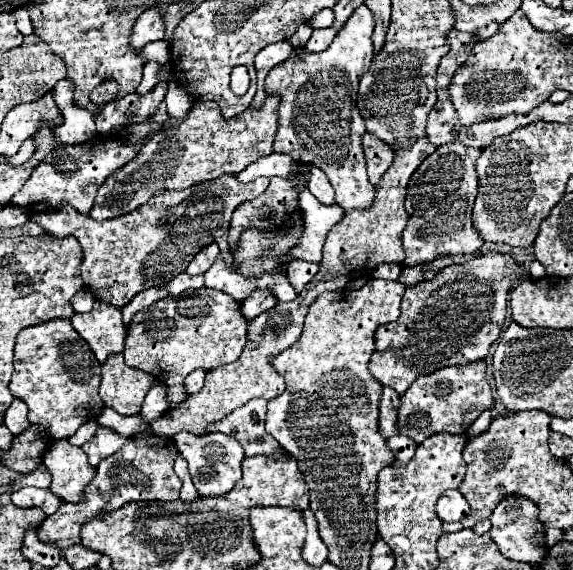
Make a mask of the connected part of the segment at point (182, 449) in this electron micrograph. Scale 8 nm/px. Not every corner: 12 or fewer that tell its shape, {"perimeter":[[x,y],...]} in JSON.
{"perimeter":[[223,433],[173,437],[199,497],[241,479],[245,453]]}

